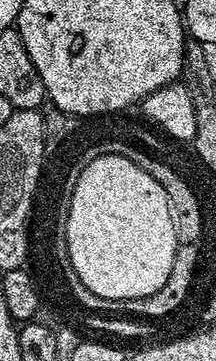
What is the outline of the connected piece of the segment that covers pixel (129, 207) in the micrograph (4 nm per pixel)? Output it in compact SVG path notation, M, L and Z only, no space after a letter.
M114 154L94 159L78 177L70 201L65 237L74 273L91 293L104 299L146 297L162 289L170 276L178 248L171 221L171 205L161 185L134 161Z

